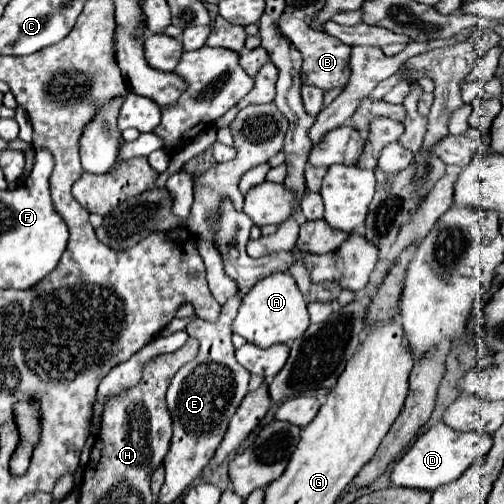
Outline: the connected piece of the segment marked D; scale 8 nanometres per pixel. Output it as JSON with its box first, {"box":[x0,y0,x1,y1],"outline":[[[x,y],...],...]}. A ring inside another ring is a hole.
{"box":[389,422,493,492],"outline":[[[439,422],[431,430],[423,432],[415,440],[415,444],[395,462],[389,474],[389,482],[393,486],[433,492],[435,488],[457,480],[471,464],[475,464],[479,458],[483,458],[489,452],[491,444],[493,444],[491,434],[479,434],[479,432],[461,434],[461,432],[453,432],[453,428]]]}

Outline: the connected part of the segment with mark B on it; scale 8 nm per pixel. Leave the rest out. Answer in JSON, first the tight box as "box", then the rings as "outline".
{"box":[279,12,351,90],"outline":[[[285,12],[279,20],[281,32],[299,48],[303,54],[303,68],[301,68],[301,80],[303,84],[317,84],[317,88],[331,90],[331,88],[341,88],[347,84],[351,76],[351,66],[349,66],[349,46],[343,44],[341,40],[327,36],[323,32],[311,30],[303,20],[295,18],[291,12]]]}

